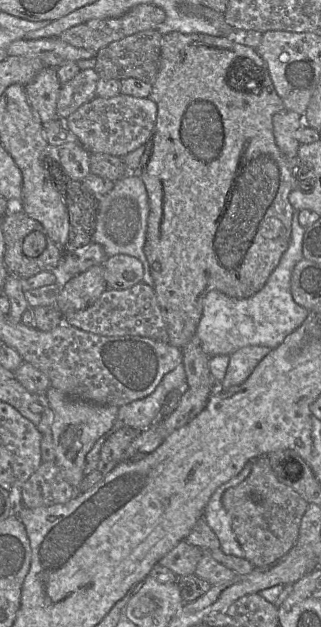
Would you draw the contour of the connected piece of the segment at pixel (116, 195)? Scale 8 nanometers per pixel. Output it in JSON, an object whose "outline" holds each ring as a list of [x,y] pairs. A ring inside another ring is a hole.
{"outline":[[[142,145],[122,157],[129,172],[121,179],[115,181],[113,188],[107,194],[98,198],[97,221],[92,242],[103,247],[106,257],[125,254],[139,259],[143,265],[142,282],[153,287],[153,278],[150,274],[150,267],[144,254],[149,200],[144,183],[140,175],[136,172],[139,168],[144,150],[145,146]]]}

